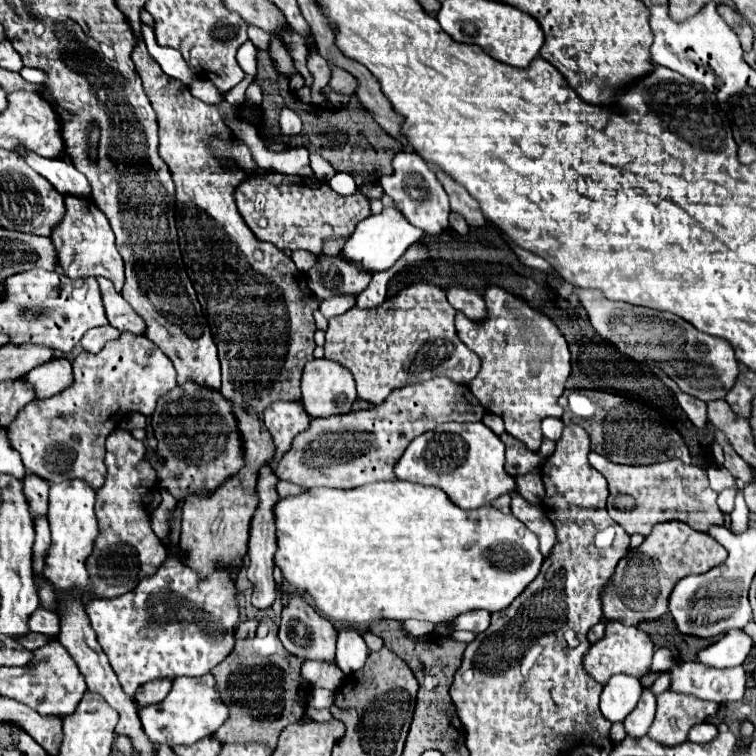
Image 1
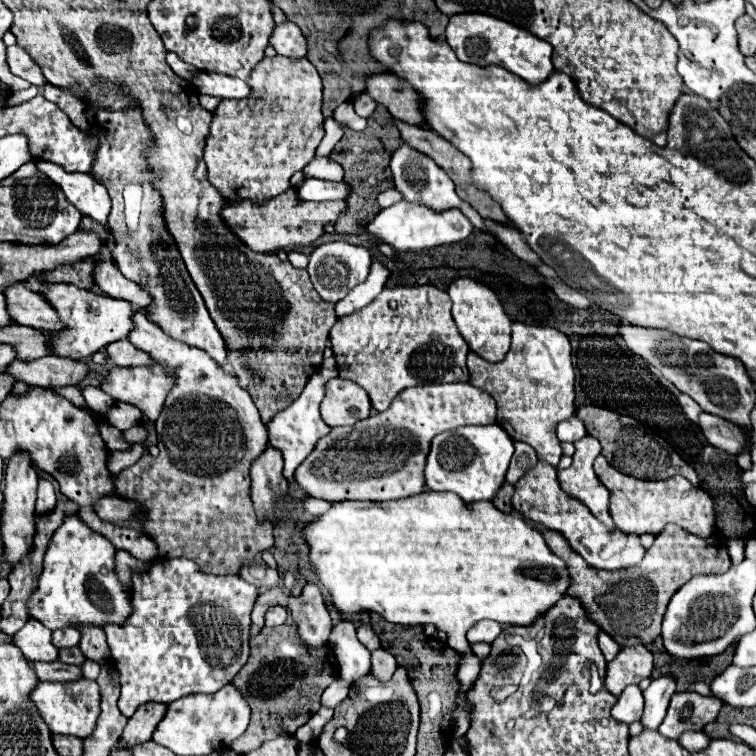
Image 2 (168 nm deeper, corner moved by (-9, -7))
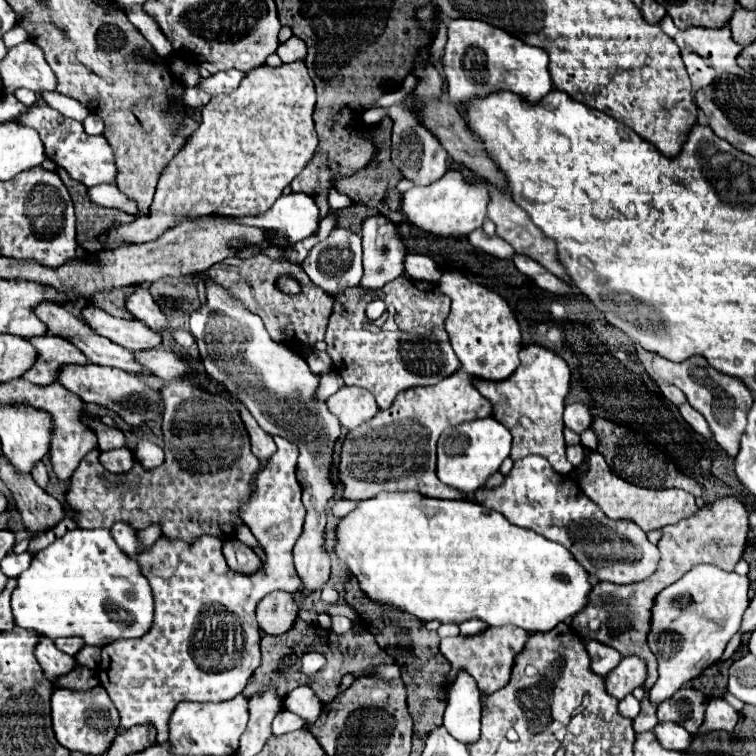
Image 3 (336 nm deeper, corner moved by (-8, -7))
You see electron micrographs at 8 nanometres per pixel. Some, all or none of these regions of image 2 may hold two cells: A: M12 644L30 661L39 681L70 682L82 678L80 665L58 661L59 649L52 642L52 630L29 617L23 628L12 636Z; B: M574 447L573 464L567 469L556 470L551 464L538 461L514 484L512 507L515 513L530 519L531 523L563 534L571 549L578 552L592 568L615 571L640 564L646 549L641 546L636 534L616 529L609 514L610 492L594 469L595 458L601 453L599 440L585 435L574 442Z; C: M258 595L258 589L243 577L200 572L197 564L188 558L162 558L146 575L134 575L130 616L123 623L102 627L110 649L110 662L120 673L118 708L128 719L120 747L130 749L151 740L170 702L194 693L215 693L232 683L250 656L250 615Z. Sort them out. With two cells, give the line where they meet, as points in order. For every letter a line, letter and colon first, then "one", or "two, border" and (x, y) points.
A: two, border (30, 661), (44, 661), (57, 661)
B: two, border (558, 470), (556, 476), (563, 491), (578, 499), (605, 526), (615, 529)
C: two, border (167, 705), (156, 701), (142, 703), (128, 719)

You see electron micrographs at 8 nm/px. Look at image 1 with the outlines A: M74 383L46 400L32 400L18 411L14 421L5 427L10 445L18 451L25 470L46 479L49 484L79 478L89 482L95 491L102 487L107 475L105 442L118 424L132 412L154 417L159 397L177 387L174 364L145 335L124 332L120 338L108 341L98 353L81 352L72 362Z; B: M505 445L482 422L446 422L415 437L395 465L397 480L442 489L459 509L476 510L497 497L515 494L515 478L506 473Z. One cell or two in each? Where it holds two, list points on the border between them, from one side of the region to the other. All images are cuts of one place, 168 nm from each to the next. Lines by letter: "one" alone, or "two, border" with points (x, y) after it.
A: one
B: one

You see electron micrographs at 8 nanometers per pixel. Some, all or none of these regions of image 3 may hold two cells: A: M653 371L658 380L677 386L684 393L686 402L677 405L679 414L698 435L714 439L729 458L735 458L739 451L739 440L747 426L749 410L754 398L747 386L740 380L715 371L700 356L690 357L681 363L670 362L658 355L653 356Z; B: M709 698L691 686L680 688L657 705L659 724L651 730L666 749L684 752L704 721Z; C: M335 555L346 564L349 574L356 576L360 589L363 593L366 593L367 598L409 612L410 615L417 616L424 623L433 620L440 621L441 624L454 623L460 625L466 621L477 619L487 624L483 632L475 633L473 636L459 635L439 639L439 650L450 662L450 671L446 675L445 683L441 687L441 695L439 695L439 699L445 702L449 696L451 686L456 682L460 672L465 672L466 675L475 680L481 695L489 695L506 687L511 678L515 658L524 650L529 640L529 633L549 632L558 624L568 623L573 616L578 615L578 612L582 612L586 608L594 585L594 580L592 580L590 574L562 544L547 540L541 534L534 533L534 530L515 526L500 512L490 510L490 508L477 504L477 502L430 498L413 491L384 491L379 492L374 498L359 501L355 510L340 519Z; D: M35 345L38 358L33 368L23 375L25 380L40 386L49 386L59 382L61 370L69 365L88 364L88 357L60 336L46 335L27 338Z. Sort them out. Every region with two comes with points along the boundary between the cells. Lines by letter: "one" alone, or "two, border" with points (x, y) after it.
A: two, border (686, 401), (704, 418), (713, 438)
B: two, border (659, 723), (661, 721), (674, 721), (692, 735)
C: two, border (487, 627), (504, 624), (517, 625), (528, 633)
D: one

